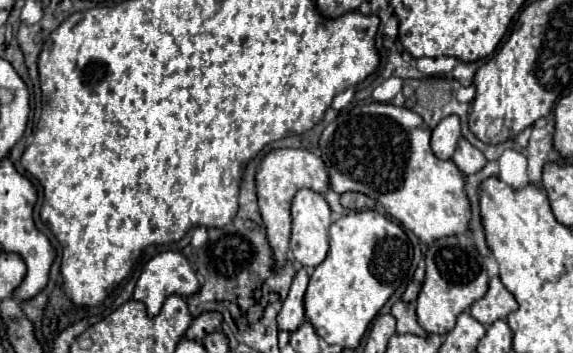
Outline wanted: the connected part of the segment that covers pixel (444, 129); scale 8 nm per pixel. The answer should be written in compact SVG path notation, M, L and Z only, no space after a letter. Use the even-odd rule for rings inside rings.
M451 114L449 118L443 118L431 134L431 148L439 158L451 158L455 148L457 148L457 140L461 138L461 122L457 118L457 114Z

